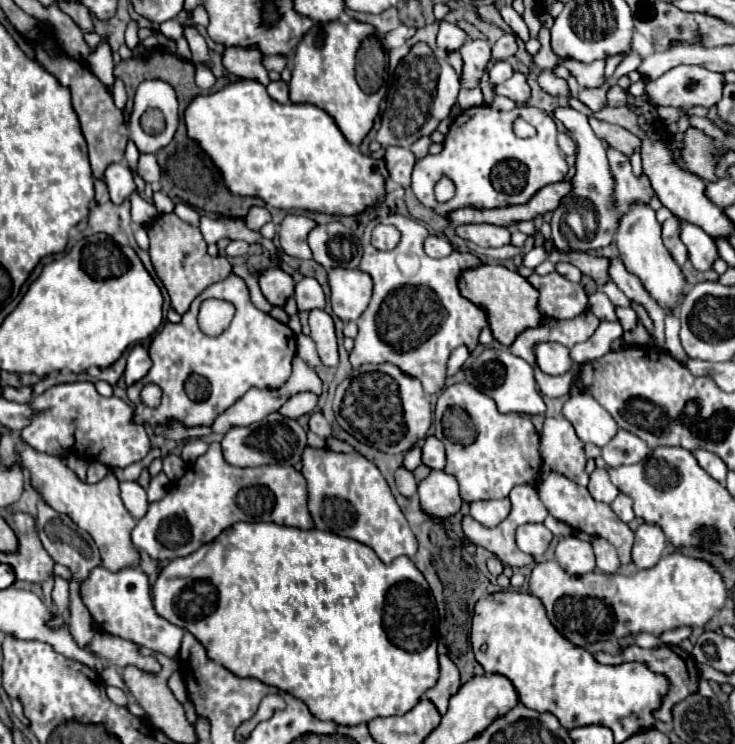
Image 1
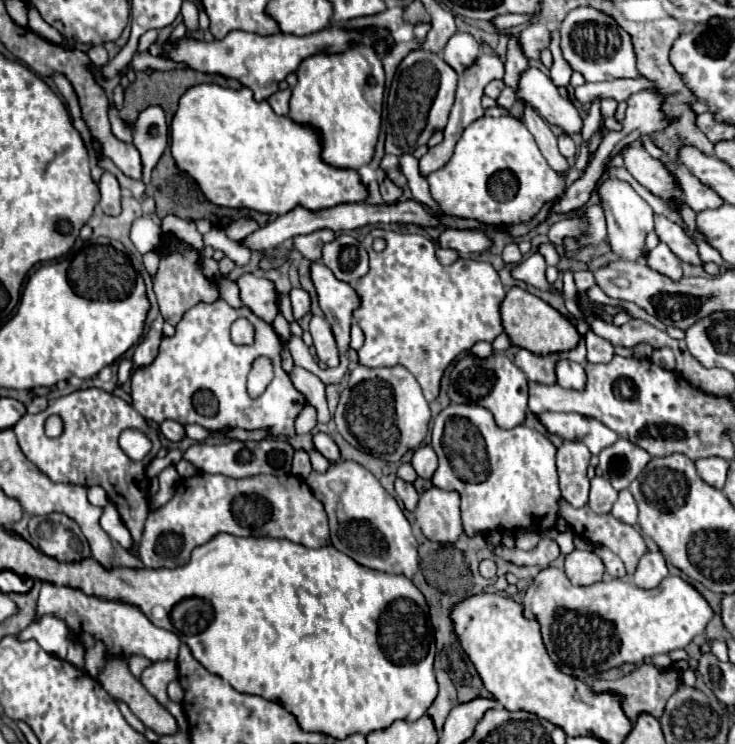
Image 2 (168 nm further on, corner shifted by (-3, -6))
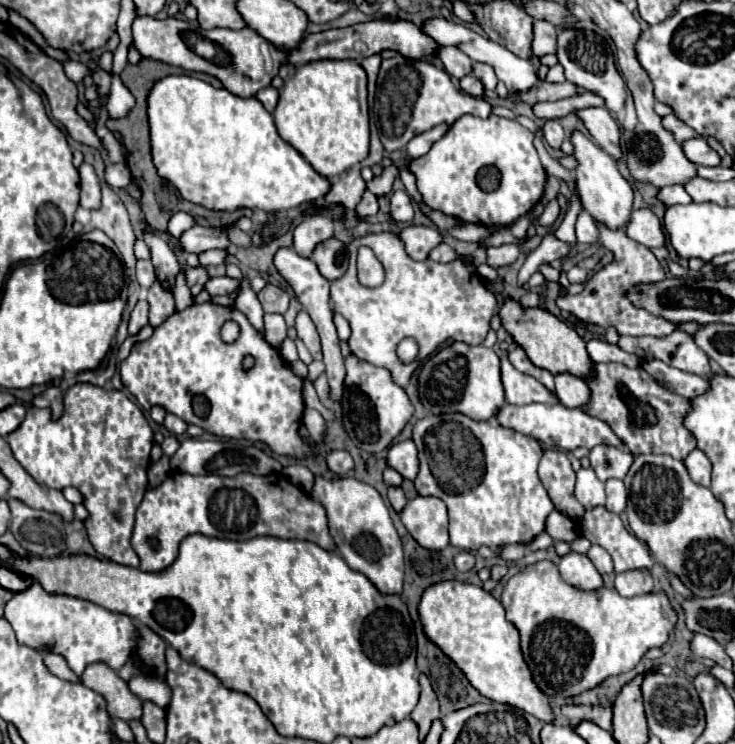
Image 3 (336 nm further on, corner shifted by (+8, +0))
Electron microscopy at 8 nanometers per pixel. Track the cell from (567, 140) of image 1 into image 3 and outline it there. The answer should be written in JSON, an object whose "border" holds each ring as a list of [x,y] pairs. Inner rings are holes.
{"border":[[[550,119],[550,121],[544,123],[542,131],[544,131],[546,143],[548,143],[552,149],[560,149],[560,145],[562,145],[562,141],[564,141],[564,129],[562,129],[562,125],[560,125],[556,119]]]}

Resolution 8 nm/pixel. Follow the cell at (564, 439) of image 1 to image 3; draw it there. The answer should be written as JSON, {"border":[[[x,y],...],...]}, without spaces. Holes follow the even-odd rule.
{"border":[[[560,449],[544,451],[538,467],[538,477],[558,511],[568,515],[570,519],[580,519],[584,507],[574,497],[574,469],[568,455]]]}

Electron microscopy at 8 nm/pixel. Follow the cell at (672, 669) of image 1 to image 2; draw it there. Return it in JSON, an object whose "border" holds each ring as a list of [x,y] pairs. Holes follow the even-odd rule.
{"border":[[[641,665],[639,669],[635,669],[629,677],[623,677],[623,679],[617,679],[617,681],[595,681],[591,685],[591,691],[597,695],[597,693],[611,693],[611,695],[617,695],[621,697],[621,707],[623,707],[623,713],[635,721],[639,713],[647,711],[651,713],[653,717],[661,717],[663,715],[663,707],[665,707],[665,701],[673,695],[673,691],[677,689],[681,681],[681,673],[679,671],[673,671],[673,669],[665,669],[665,671],[659,671],[657,667],[653,665]]]}

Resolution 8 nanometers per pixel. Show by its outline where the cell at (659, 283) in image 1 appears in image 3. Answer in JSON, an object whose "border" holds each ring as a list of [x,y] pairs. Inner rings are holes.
{"border":[[[578,131],[572,133],[572,145],[574,145],[574,157],[578,159],[576,183],[578,183],[578,191],[580,191],[584,209],[600,225],[604,225],[608,229],[624,229],[630,223],[634,191],[628,185],[628,181],[620,175],[616,161],[608,153],[604,153],[594,141],[586,139]]]}

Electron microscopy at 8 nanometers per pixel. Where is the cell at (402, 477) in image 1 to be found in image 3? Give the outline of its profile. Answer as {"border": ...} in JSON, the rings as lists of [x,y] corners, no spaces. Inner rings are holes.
{"border":[[[388,487],[388,499],[390,499],[390,505],[394,507],[394,511],[398,511],[398,513],[406,505],[406,497],[404,497],[402,487]]]}

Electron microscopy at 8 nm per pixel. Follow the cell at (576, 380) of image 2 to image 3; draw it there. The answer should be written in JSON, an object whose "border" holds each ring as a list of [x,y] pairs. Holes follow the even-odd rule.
{"border":[[[558,373],[558,375],[554,375],[554,381],[556,381],[556,395],[562,405],[576,409],[588,401],[590,393],[588,393],[588,385],[582,377],[576,377],[572,373]]]}

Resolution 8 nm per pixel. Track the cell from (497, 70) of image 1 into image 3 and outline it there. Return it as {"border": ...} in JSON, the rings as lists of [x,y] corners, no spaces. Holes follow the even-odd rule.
{"border":[[[472,75],[462,77],[462,79],[460,79],[460,87],[462,87],[468,95],[472,95],[472,97],[482,97],[482,95],[484,95],[484,85],[482,85],[482,81],[476,79],[476,77],[472,77]]]}

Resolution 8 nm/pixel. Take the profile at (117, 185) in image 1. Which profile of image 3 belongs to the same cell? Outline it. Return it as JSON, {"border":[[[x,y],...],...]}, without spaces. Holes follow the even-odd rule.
{"border":[[[82,163],[78,171],[80,171],[80,205],[84,209],[100,209],[102,187],[94,167],[88,163]]]}

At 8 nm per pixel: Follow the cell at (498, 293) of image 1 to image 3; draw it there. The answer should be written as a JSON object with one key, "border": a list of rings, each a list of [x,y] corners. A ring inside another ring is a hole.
{"border":[[[506,297],[500,305],[498,315],[502,319],[504,329],[526,351],[526,355],[534,365],[540,365],[542,369],[548,369],[554,375],[566,371],[566,373],[576,373],[578,377],[588,377],[588,373],[592,373],[594,363],[588,357],[584,339],[554,313],[542,307],[522,307],[520,301]]]}

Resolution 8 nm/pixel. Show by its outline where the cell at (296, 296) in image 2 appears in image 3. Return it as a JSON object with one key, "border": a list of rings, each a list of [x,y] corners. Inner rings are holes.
{"border":[[[266,285],[258,293],[258,299],[260,299],[266,313],[286,313],[288,301],[290,301],[288,293],[276,285]]]}

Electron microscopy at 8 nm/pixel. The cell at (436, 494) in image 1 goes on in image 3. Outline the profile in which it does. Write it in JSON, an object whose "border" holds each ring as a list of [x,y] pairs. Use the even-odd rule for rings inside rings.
{"border":[[[414,497],[402,509],[400,519],[426,549],[444,549],[448,545],[448,511],[438,497]]]}

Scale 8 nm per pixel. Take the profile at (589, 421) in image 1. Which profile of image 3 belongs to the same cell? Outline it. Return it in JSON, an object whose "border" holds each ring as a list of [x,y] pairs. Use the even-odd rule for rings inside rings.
{"border":[[[530,403],[530,405],[504,405],[504,409],[500,409],[500,413],[496,415],[496,421],[502,427],[508,429],[516,429],[524,435],[536,437],[538,441],[550,445],[550,447],[560,447],[564,451],[574,451],[578,447],[586,447],[592,449],[596,445],[622,445],[622,441],[612,433],[612,429],[596,419],[586,415],[580,409],[570,409],[564,405],[544,405],[544,403]]]}

